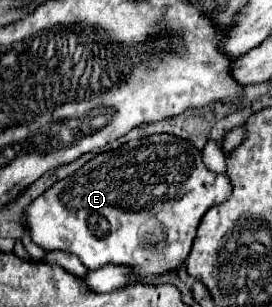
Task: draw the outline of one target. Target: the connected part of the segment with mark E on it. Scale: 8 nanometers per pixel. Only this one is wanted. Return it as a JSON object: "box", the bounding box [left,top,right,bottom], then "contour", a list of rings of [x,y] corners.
{"box":[24,133,230,281],"contour":[[[158,133],[132,139],[126,145],[96,155],[74,175],[58,181],[42,193],[24,215],[34,243],[44,251],[66,251],[80,257],[88,269],[102,265],[124,265],[140,281],[150,275],[162,275],[180,267],[192,247],[196,229],[204,213],[230,197],[228,177],[216,175],[202,163],[200,151],[174,135]]]}

